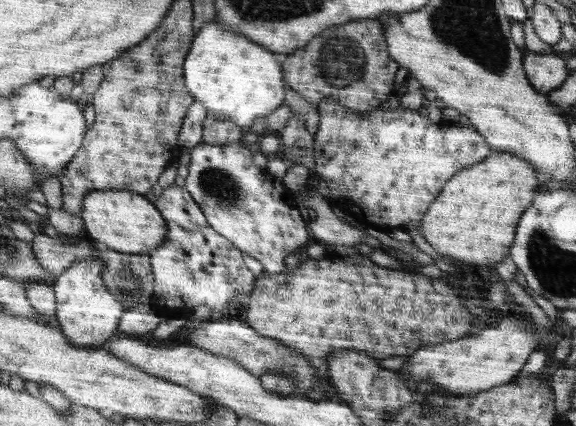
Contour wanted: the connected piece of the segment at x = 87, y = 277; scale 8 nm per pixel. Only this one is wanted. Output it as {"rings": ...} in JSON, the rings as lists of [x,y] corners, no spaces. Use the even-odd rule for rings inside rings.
{"rings":[[[96,251],[92,258],[82,260],[66,270],[53,284],[58,296],[61,330],[77,347],[100,347],[120,334],[120,325],[128,309],[125,309],[124,302],[108,287],[104,280],[105,271],[107,264]]]}

